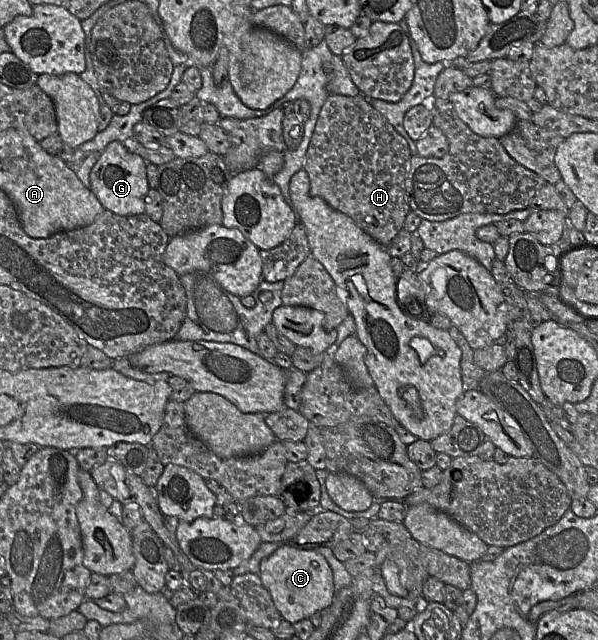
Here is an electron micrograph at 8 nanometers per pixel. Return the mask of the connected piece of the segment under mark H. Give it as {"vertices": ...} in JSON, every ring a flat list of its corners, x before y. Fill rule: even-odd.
{"vertices":[[330,94,320,110,303,169,310,178,312,196,323,198,388,247,411,211,405,190,411,157,404,137,362,94]]}

